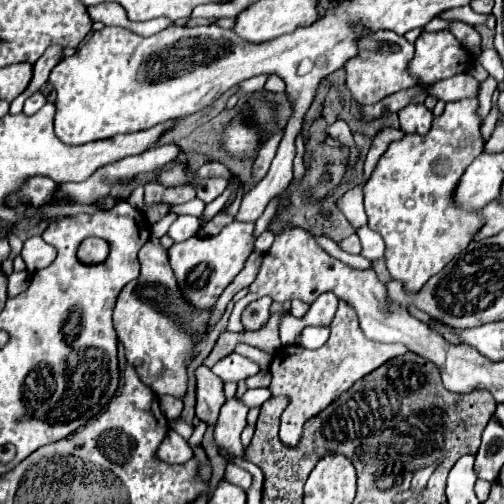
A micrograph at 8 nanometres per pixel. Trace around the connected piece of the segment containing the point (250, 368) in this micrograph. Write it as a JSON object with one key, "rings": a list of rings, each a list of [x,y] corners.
{"rings":[[[234,352],[232,356],[222,358],[212,368],[212,372],[216,376],[220,376],[224,382],[240,382],[240,380],[246,380],[246,378],[258,374],[260,372],[260,366],[254,360],[250,360],[250,358]]]}

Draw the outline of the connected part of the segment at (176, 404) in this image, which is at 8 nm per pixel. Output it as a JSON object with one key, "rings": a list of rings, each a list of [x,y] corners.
{"rings":[[[160,396],[160,408],[168,416],[168,420],[180,418],[182,412],[182,400],[176,396]]]}

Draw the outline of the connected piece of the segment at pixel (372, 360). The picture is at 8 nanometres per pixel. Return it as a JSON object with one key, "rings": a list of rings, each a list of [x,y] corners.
{"rings":[[[340,300],[340,306],[330,324],[330,330],[332,334],[328,342],[318,350],[308,350],[302,346],[282,346],[274,352],[274,358],[270,364],[272,396],[288,394],[290,398],[288,408],[282,412],[280,434],[278,434],[284,446],[298,446],[302,438],[304,422],[316,416],[328,404],[332,404],[342,392],[352,388],[354,382],[358,382],[366,374],[380,368],[384,362],[408,352],[408,348],[402,344],[382,344],[376,340],[368,340],[360,330],[356,312],[344,300]]]}

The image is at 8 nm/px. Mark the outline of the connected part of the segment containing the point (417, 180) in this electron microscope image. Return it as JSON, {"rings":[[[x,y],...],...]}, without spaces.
{"rings":[[[478,100],[448,102],[442,116],[434,118],[426,136],[406,134],[400,142],[392,142],[376,164],[368,184],[364,186],[364,206],[368,214],[368,226],[378,232],[386,242],[386,266],[394,280],[400,280],[406,290],[418,292],[430,276],[440,272],[458,252],[462,252],[476,232],[484,226],[480,212],[464,212],[454,204],[454,190],[464,170],[476,156],[484,152],[484,138],[480,134],[482,118],[476,114]]]}

